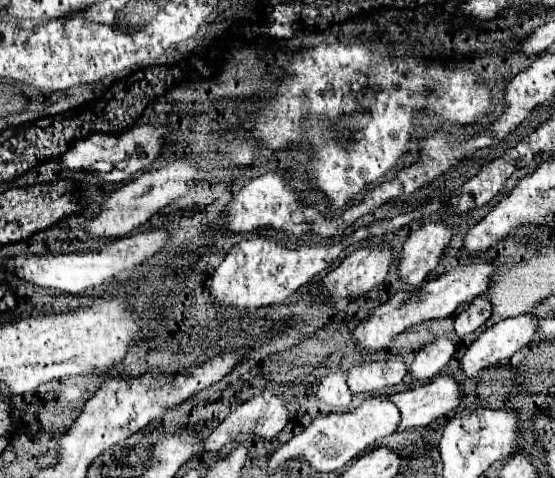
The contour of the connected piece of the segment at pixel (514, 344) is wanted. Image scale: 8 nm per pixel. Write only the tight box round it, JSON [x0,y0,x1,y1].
[459,314,535,378]

